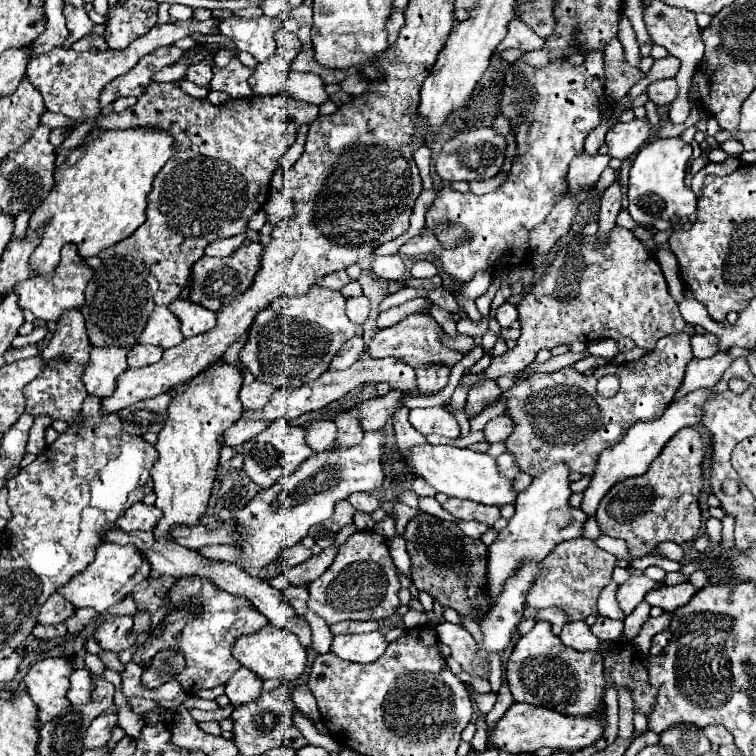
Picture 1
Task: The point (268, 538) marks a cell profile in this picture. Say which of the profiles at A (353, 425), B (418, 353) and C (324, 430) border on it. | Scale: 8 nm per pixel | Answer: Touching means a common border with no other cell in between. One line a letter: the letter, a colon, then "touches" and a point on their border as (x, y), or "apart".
A: touches (352, 446)
B: apart
C: touches (323, 450)

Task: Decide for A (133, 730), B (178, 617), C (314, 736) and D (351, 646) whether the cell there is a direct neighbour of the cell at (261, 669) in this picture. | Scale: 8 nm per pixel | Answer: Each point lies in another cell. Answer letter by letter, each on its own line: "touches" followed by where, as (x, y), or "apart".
A: apart
B: touches (240, 636)
C: apart
D: apart

